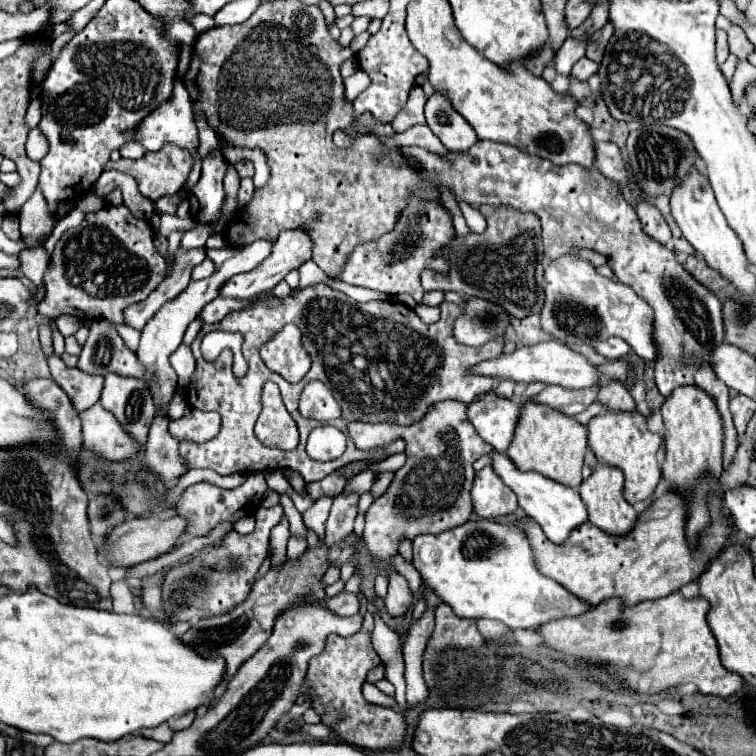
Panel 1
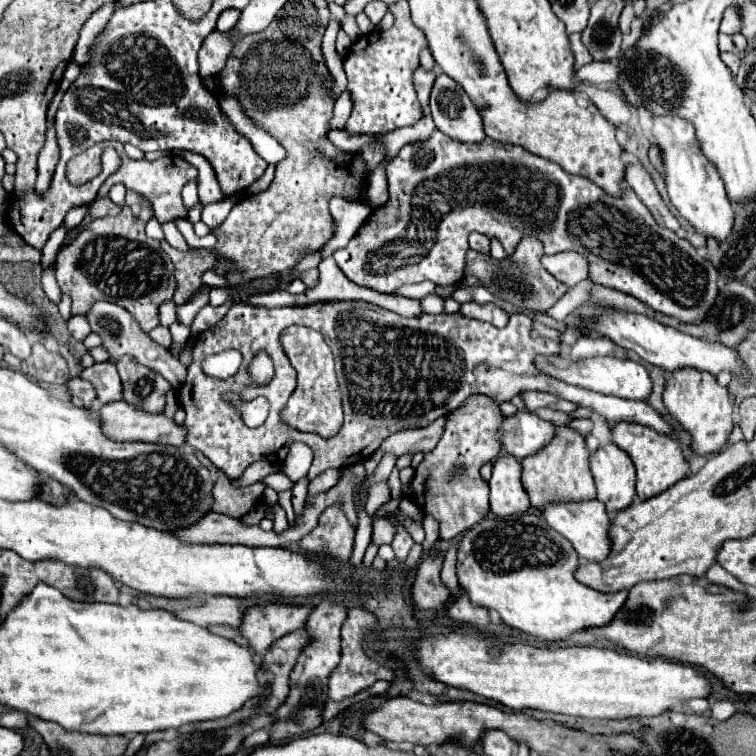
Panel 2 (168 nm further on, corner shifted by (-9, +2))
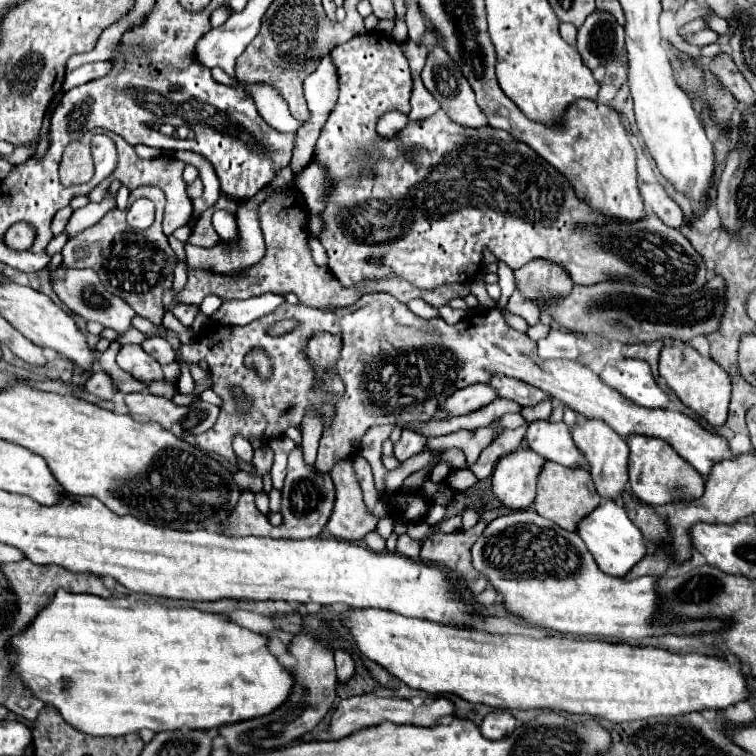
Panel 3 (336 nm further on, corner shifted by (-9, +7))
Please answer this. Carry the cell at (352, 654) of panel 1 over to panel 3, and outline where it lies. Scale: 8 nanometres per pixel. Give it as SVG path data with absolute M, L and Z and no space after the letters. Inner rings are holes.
M335 651L335 667L337 667L337 679L339 681L347 681L353 671L355 671L355 663L353 657L349 655L349 651Z

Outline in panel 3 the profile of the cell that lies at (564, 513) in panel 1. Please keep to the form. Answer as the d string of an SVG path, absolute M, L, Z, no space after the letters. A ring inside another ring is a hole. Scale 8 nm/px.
M605 499L591 515L587 515L579 523L577 533L585 541L591 555L595 557L599 569L613 577L625 577L647 555L647 545L641 531L629 521L625 509L613 499Z

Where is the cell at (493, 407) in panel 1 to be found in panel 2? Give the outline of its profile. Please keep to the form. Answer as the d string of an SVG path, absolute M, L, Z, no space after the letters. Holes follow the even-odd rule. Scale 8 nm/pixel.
M519 410L515 416L505 416L501 422L501 430L499 430L499 438L501 438L501 446L507 454L511 454L517 460L523 460L525 456L535 454L537 450L541 450L551 438L553 438L553 424L541 420L537 414L527 412L527 410Z

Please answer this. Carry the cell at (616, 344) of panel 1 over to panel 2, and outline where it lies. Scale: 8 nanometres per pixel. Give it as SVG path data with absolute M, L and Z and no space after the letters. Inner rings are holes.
M581 336L569 350L569 356L573 360L587 358L587 356L609 356L615 354L617 344L609 340L607 336Z

